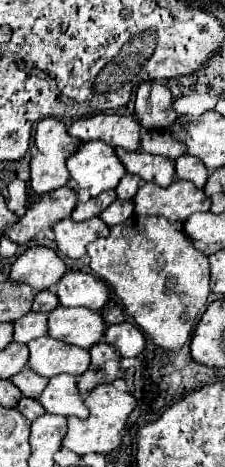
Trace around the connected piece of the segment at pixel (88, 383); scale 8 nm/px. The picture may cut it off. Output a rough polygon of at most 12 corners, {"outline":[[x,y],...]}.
{"outline":[[111,344],[89,348],[91,364],[77,380],[81,396],[121,376],[121,356]]}

